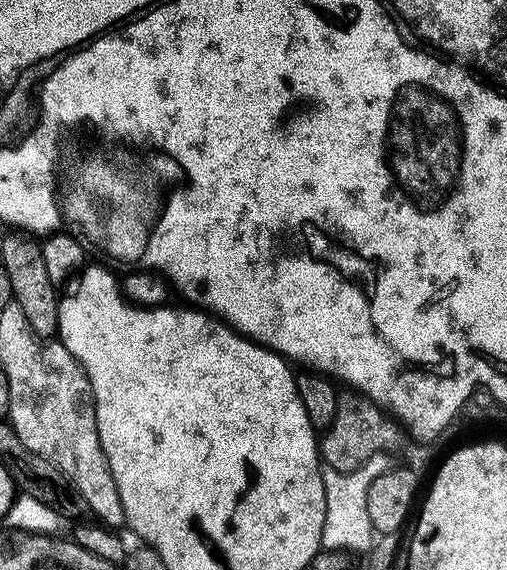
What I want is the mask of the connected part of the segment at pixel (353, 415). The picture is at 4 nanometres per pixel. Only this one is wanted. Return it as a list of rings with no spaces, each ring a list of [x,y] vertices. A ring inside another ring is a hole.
[[[359,394],[348,395],[352,396],[341,395],[332,427],[322,436],[322,460],[327,467],[343,473],[358,471],[375,455],[395,454],[410,444],[405,429],[374,401]]]

